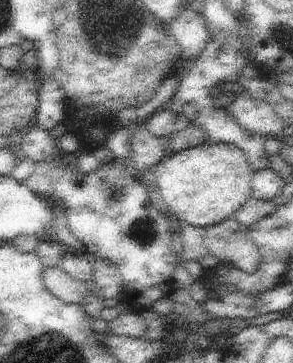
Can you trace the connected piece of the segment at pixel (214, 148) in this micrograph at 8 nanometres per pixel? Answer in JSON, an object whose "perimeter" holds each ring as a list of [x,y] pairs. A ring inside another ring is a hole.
{"perimeter":[[[208,142],[170,153],[155,165],[150,177],[167,204],[172,219],[207,228],[222,223],[242,207],[251,196],[254,174],[247,155],[237,145]]]}

